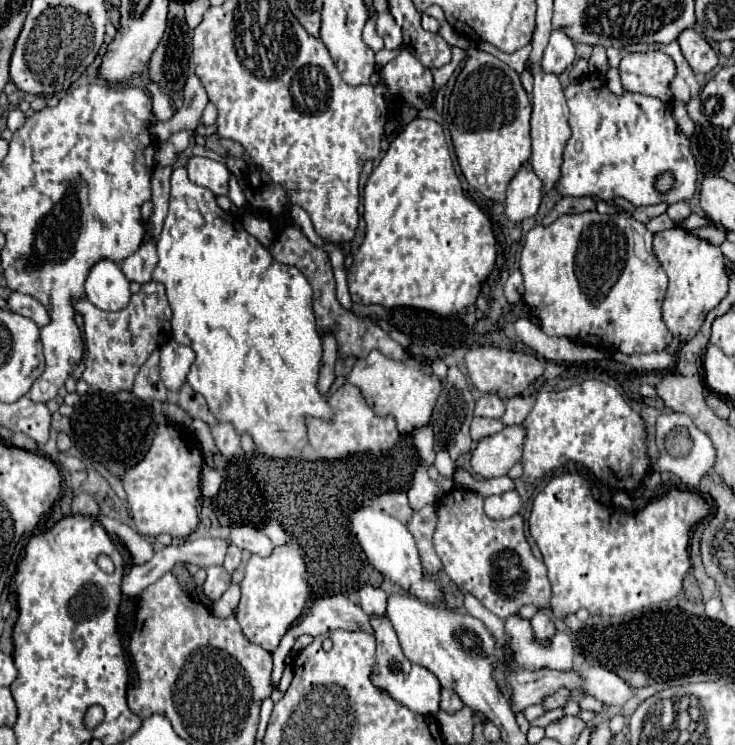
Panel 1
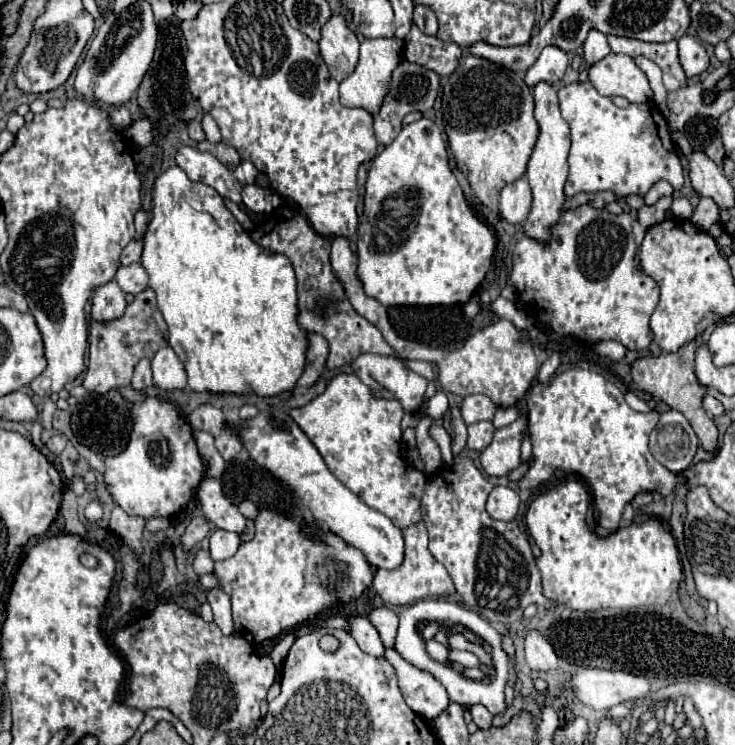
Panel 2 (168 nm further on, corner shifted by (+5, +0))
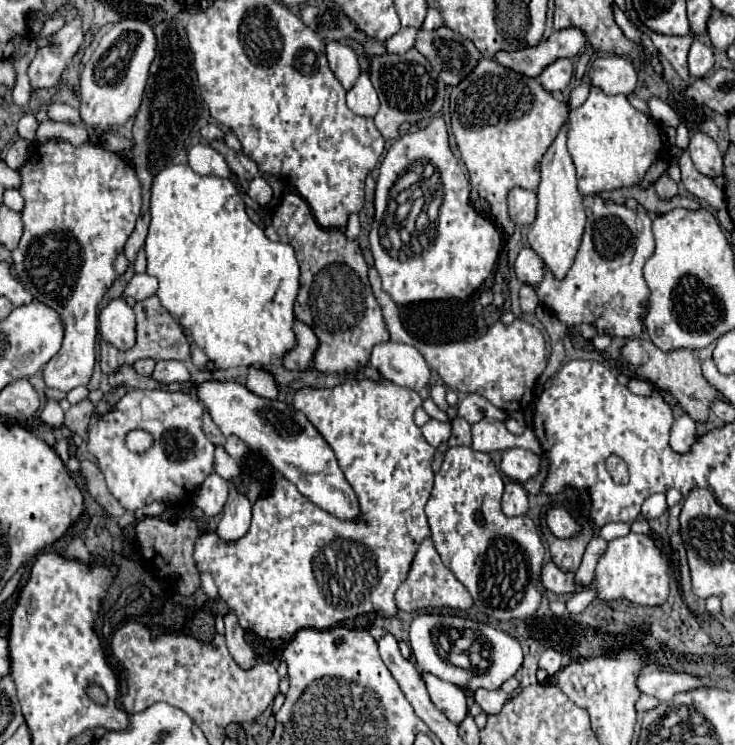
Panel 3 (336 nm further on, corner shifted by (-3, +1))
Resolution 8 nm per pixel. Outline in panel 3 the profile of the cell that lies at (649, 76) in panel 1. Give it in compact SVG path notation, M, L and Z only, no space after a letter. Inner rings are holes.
M606 55L594 59L588 69L592 87L602 89L606 95L630 95L638 83L638 73L630 59L618 55Z

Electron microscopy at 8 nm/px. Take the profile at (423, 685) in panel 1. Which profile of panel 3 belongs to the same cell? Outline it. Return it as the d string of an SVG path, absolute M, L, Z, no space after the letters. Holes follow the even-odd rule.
M432 673L424 675L428 693L432 697L432 703L456 725L460 725L468 713L468 705L466 705L466 693L464 689L460 689L458 685L452 685L448 681L438 679Z

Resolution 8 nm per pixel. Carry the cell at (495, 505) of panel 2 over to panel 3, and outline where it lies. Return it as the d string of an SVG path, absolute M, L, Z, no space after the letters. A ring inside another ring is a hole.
M510 481L504 487L502 511L508 517L518 517L518 515L524 515L528 511L528 493L524 491L524 487L520 483Z

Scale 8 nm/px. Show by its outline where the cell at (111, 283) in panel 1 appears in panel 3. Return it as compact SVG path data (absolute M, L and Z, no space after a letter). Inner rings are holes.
M120 297L110 301L98 319L98 331L104 341L126 351L136 343L136 319L132 307Z

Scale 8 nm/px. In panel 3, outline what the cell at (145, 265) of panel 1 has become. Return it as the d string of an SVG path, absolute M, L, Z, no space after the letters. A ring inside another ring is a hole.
M136 273L132 277L132 281L128 283L124 295L134 297L136 301L142 301L146 297L152 297L156 293L156 289L158 289L158 279L154 279L152 275L146 275L146 273L140 273L140 275Z

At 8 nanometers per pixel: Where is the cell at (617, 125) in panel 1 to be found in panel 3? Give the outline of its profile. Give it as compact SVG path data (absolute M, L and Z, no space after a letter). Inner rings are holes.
M592 87L588 99L570 111L568 125L568 151L576 165L578 191L594 195L640 183L664 147L660 135L662 129L634 109L626 95L610 97L602 89Z

